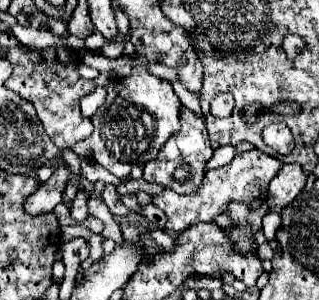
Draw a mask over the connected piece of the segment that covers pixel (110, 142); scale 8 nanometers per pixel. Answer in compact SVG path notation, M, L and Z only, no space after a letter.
M135 64L127 78L113 78L105 90L107 100L93 116L93 134L77 142L73 152L99 162L117 178L125 178L135 166L143 168L145 162L153 160L169 136L181 128L181 102L175 96L173 86L167 80L153 76L143 64Z

